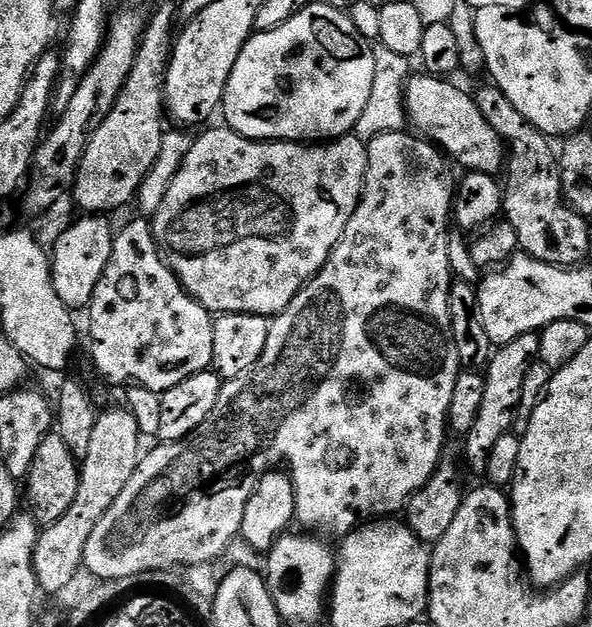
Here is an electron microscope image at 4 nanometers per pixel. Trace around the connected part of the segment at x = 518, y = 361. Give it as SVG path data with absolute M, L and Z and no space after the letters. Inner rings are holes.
M525 334L516 336L508 344L497 347L493 351L493 357L484 370L486 380L486 391L484 401L480 403L480 416L476 416L476 424L464 436L466 442L466 462L465 465L478 473L478 476L485 475L488 455L492 453L492 448L496 445L496 440L500 436L511 433L514 429L514 413L520 404L520 392L524 388L524 376L532 364L539 361L540 340L538 334Z

